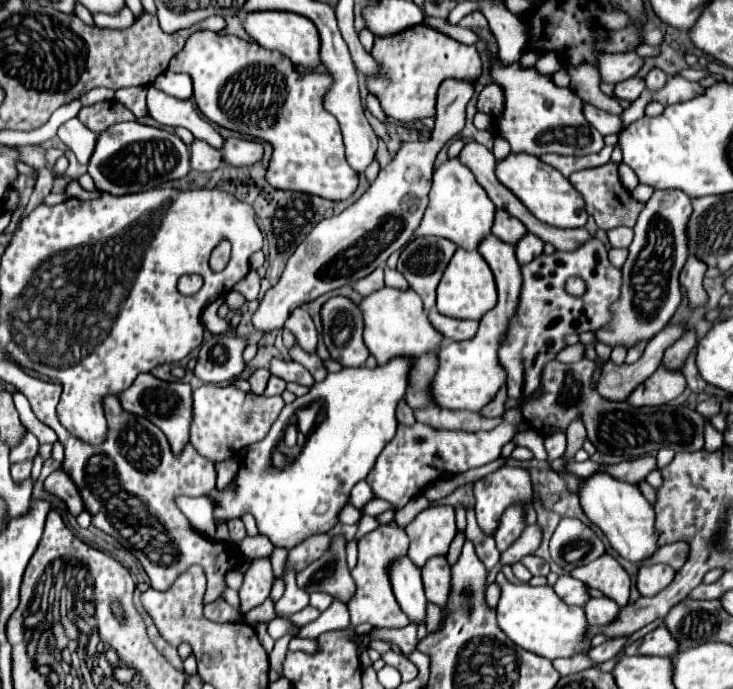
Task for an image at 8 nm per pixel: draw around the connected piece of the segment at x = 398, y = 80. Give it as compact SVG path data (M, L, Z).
M424 24L392 36L374 36L370 56L380 64L378 74L366 76L366 88L380 100L386 116L398 122L418 122L436 114L438 86L446 78L476 82L482 74L482 60L476 46L464 46Z

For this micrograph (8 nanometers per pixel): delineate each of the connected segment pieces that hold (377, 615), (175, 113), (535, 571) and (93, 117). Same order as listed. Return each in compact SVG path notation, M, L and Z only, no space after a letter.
M378 526L378 530L366 534L360 542L358 542L358 564L352 570L352 578L356 580L356 594L350 600L350 620L352 626L356 624L372 624L376 628L402 628L406 626L410 620L406 618L406 614L400 610L392 586L390 586L390 564L408 554L408 536L402 528L398 526Z
M148 88L148 114L168 128L188 128L198 140L208 142L212 148L222 148L224 138L196 112L192 100L178 100L162 94L162 90Z
M524 556L522 564L532 572L532 576L548 576L550 572L550 566L538 556Z
M108 100L108 102L98 102L94 106L82 108L78 120L86 124L92 132L100 134L102 130L108 130L112 124L134 120L134 114L130 114L130 110L126 110L120 102Z

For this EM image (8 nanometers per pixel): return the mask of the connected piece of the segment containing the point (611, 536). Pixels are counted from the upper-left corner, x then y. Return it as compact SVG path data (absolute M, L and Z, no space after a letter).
M600 472L584 482L582 490L578 492L578 498L588 520L604 532L610 546L622 558L638 564L646 560L650 554L654 554L656 544L658 544L658 532L654 528L656 516L654 516L652 504L640 494L636 484L628 484L628 482L616 480L614 476L606 472Z

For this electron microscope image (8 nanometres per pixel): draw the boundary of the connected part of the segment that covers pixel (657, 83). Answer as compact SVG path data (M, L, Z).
M652 70L652 72L648 74L648 78L646 78L646 86L648 86L650 90L660 90L660 88L666 84L666 80L668 80L668 76L666 76L664 72Z

